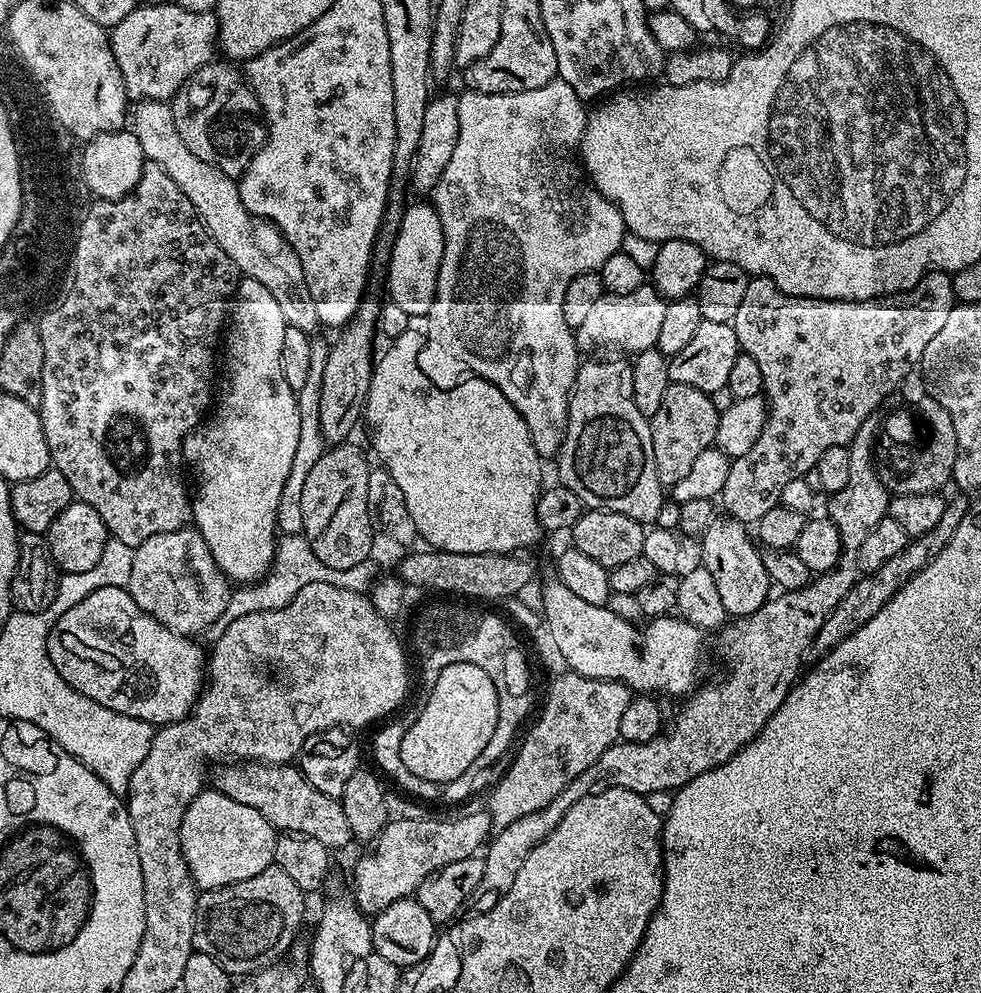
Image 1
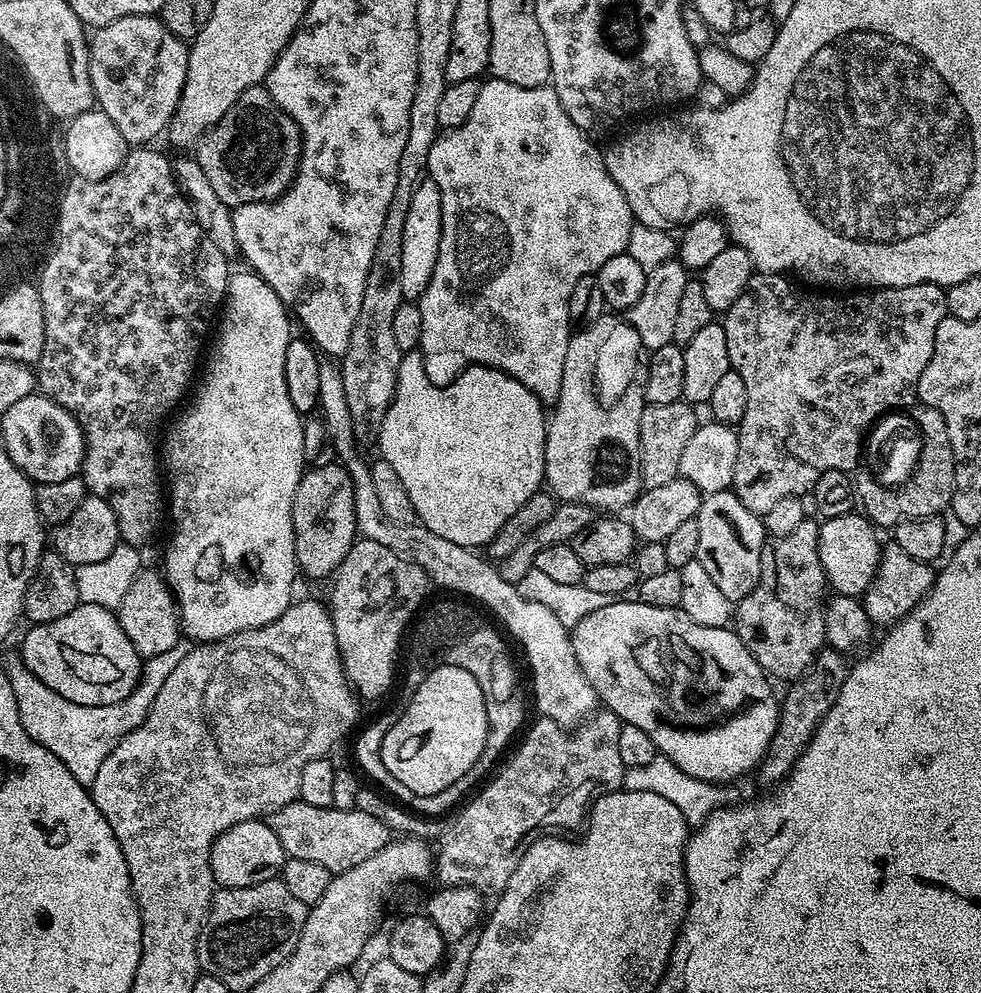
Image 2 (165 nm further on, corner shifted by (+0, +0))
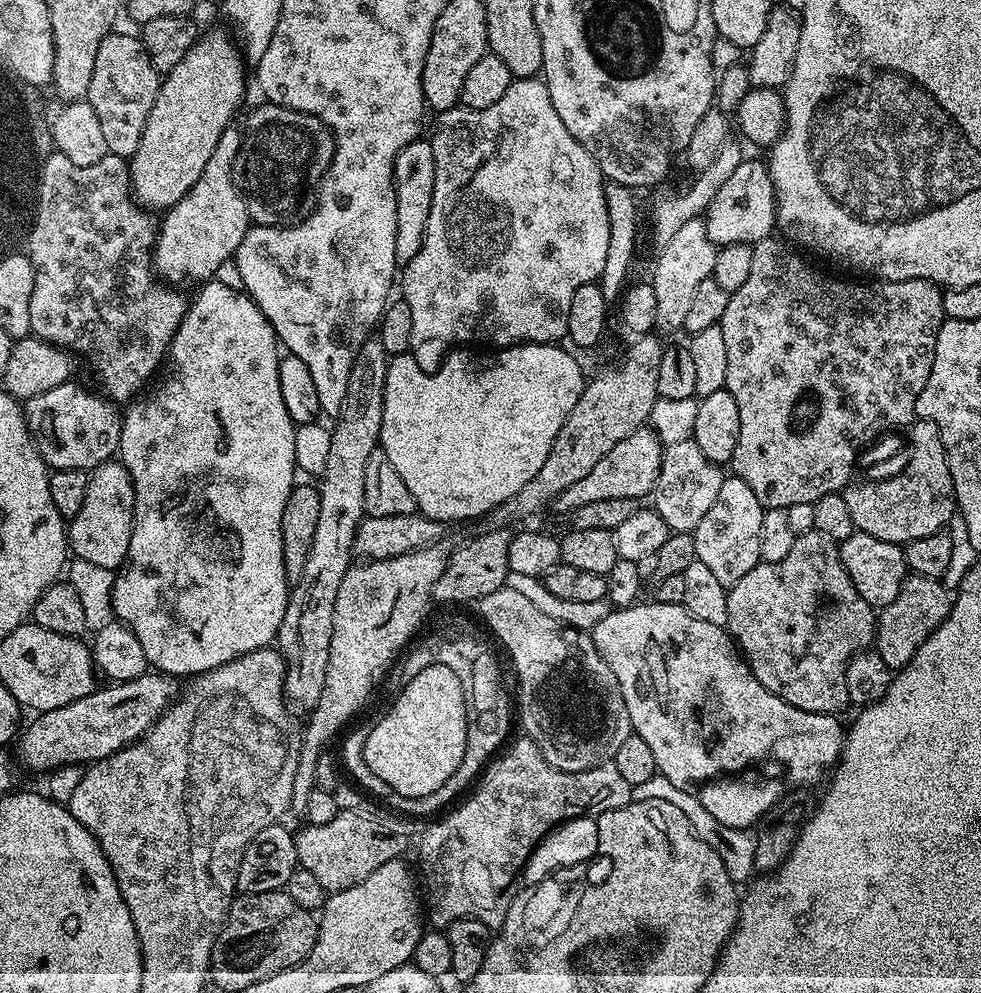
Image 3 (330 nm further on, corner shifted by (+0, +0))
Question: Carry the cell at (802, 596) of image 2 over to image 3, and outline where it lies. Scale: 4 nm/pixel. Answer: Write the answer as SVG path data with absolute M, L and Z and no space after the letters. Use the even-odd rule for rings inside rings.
M817 528L799 533L794 546L790 546L790 554L786 554L786 558L782 558L782 562L758 563L754 566L754 570L750 570L750 574L745 574L744 577L738 578L738 582L731 584L728 588L726 614L728 615L727 631L736 647L740 649L744 659L748 661L748 669L754 674L754 678L758 678L758 682L762 682L762 686L766 686L766 690L770 690L770 694L778 694L778 698L790 702L790 706L807 712L836 714L839 713L839 708L849 707L850 701L844 677L847 664L851 662L855 654L865 651L875 641L878 612L870 602L866 602L866 598L862 598L862 594L858 594L858 590L854 590L854 582L850 582L850 574L846 574L846 566L842 566L840 546L837 540L830 538L827 534L822 534Z

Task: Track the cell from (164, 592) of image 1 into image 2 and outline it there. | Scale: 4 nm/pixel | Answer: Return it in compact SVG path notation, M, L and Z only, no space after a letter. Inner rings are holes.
M142 570L138 578L134 578L134 586L123 589L118 609L120 625L126 630L126 638L138 650L141 658L159 658L182 639L180 627L180 609L176 607L176 598L159 571Z

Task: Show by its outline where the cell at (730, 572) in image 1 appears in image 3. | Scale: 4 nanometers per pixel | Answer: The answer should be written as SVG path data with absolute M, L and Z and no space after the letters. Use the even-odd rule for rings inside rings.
M732 474L722 482L722 490L718 490L714 506L706 510L702 522L698 522L692 533L696 559L718 577L718 582L731 586L738 582L738 578L750 574L756 564L761 563L760 535L764 510L765 507L758 502L754 490L750 490L742 478Z

